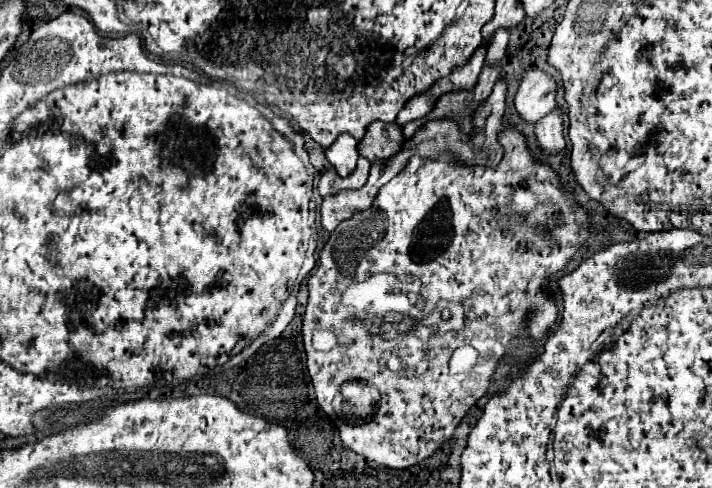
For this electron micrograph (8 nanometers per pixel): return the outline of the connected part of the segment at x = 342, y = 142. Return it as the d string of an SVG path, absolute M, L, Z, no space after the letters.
M340 134L340 136L336 138L336 142L324 150L328 162L336 168L336 172L338 172L340 176L348 176L348 174L356 168L356 160L358 160L356 144L358 144L358 142L356 142L354 136Z

